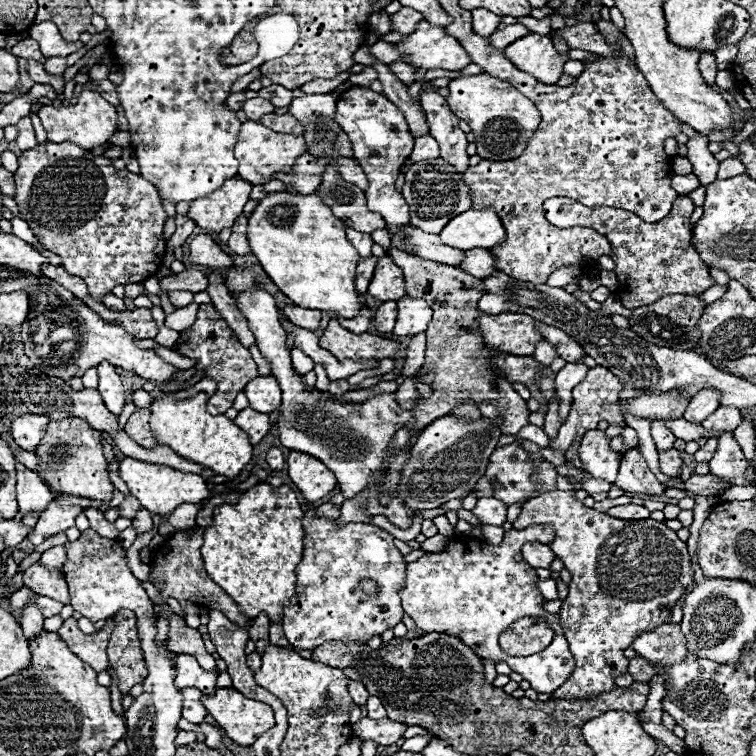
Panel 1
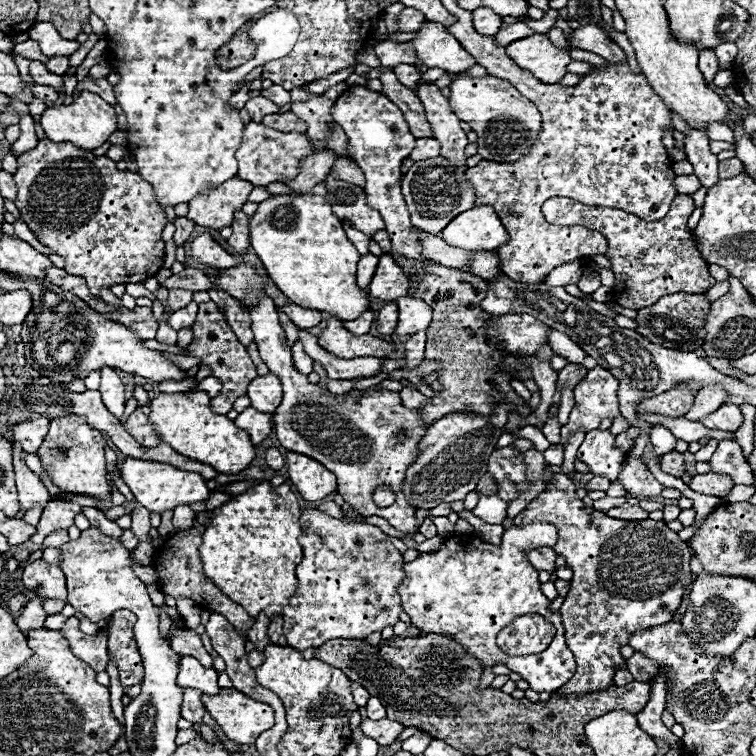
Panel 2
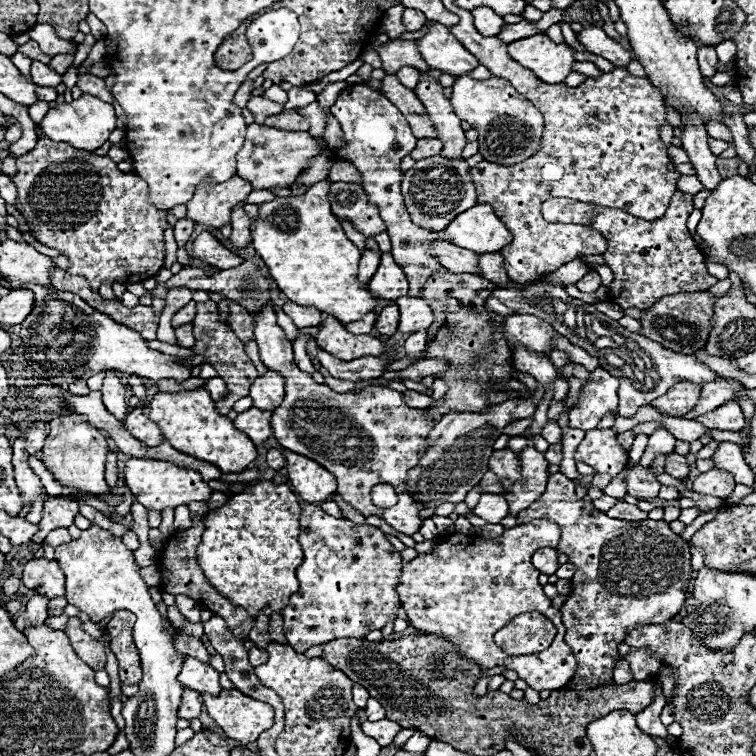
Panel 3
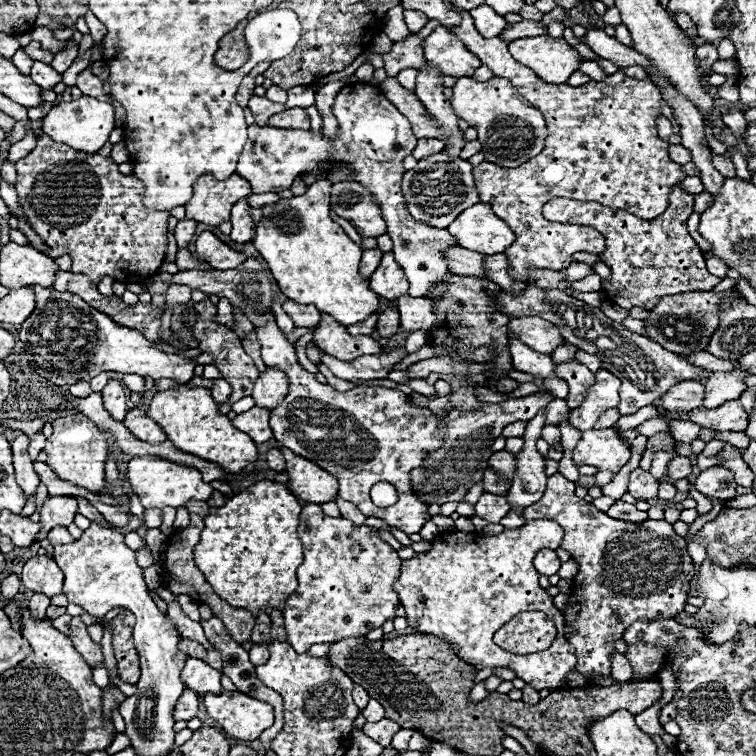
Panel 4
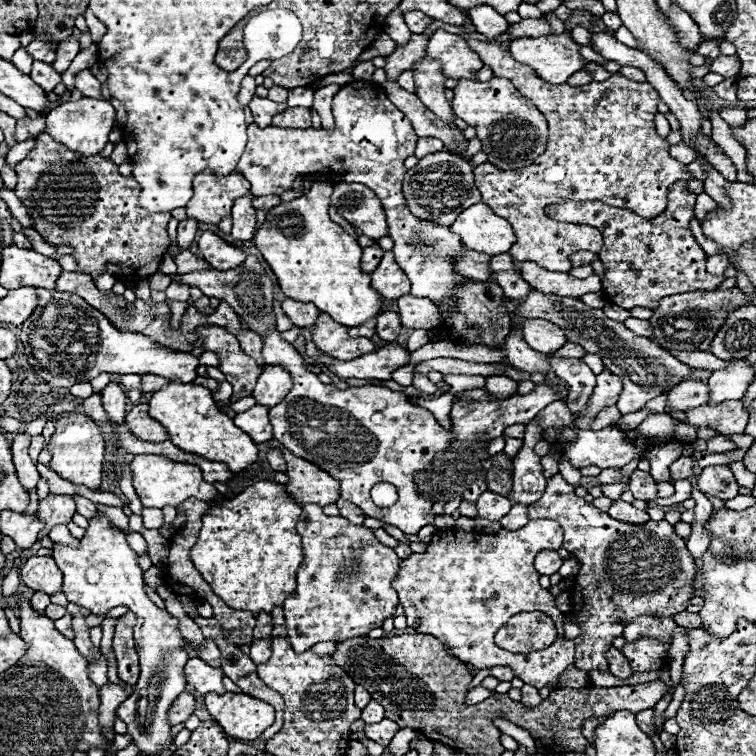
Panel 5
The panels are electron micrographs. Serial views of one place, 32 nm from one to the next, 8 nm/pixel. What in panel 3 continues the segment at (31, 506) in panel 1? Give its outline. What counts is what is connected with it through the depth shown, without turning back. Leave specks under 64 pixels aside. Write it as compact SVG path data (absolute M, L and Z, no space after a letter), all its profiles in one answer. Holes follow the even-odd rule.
M14 440L12 442L14 448L14 474L16 474L16 484L20 488L20 498L24 502L24 506L36 502L38 498L42 498L42 482L40 478L32 472L32 468L28 466L28 452L24 452L24 440Z

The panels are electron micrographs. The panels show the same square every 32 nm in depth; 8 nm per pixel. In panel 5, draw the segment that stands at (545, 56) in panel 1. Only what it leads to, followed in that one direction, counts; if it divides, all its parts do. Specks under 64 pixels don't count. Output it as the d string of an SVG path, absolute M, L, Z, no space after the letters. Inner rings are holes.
M566 34L516 38L510 42L509 52L515 60L534 68L534 72L550 84L564 84L588 62L578 52L578 44Z

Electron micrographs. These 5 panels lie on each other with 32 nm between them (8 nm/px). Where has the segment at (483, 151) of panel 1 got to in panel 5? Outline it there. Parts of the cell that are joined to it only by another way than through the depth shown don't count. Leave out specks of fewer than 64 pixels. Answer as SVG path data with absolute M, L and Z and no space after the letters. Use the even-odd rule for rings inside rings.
M494 76L488 82L460 80L454 88L452 108L458 118L476 128L488 162L502 170L528 166L530 160L546 150L548 126L542 112L528 98L524 98L506 78Z

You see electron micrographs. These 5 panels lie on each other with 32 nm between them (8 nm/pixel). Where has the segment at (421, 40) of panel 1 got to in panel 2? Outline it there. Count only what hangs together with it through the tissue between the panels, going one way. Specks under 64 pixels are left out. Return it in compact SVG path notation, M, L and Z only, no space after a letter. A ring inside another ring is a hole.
M422 22L420 30L410 40L416 58L426 68L442 68L446 72L464 72L476 64L476 60L460 46L460 42L448 34L442 24Z

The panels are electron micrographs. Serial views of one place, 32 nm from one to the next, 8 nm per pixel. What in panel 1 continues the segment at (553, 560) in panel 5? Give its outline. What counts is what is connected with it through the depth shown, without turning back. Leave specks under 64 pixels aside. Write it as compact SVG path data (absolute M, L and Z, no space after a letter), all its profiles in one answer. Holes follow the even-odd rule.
M526 544L522 548L522 558L532 568L548 568L550 562L554 560L554 554L546 544Z

